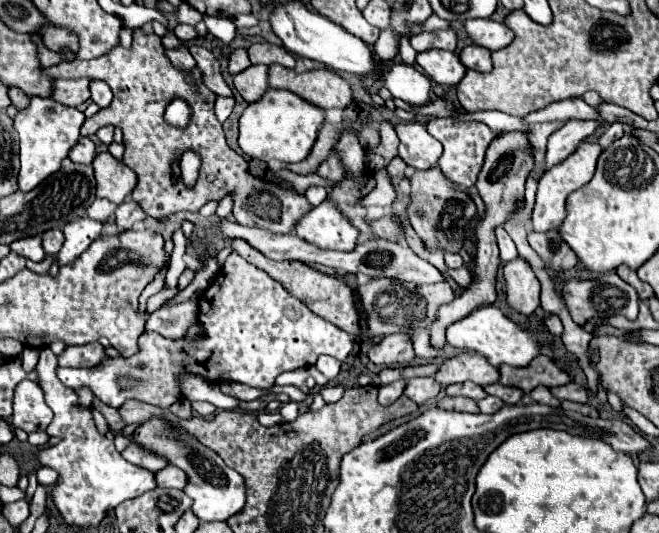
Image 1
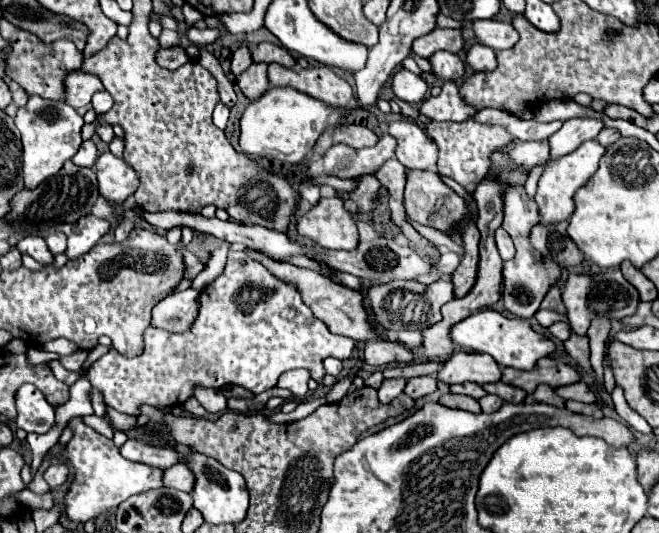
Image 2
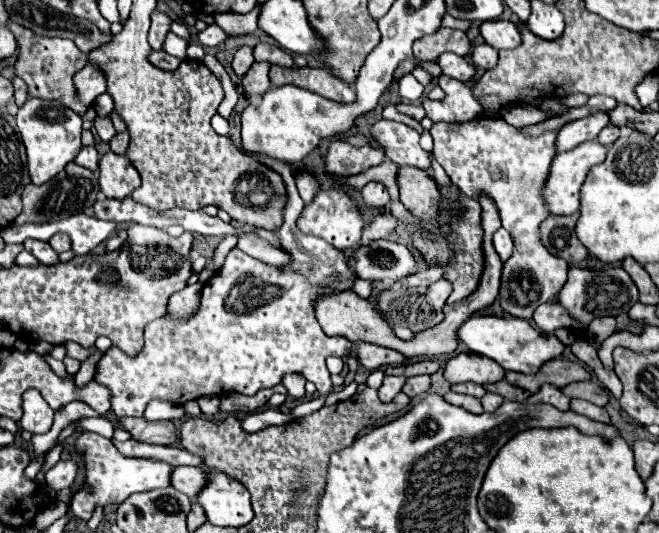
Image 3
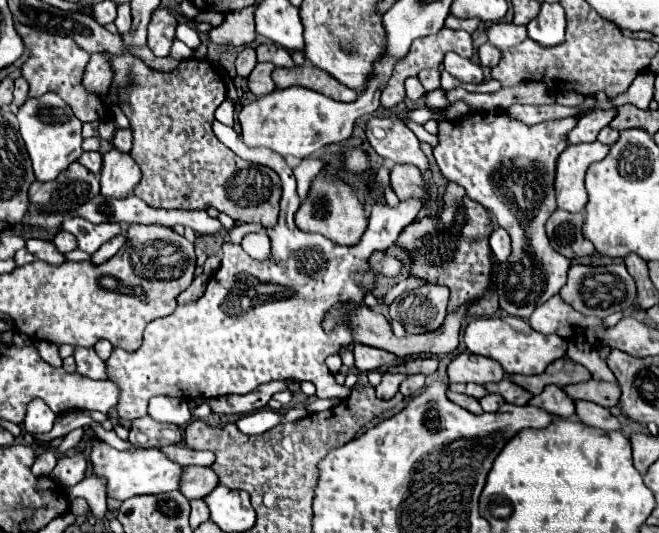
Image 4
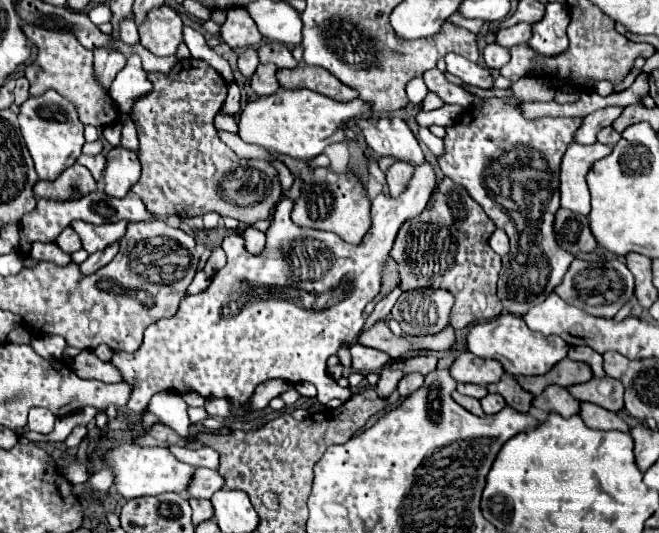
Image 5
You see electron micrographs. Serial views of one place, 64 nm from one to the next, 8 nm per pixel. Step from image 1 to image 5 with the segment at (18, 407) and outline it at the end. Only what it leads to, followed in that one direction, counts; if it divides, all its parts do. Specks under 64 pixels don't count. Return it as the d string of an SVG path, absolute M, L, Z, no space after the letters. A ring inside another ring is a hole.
M32 408L28 416L28 430L34 430L38 434L50 434L54 430L56 416L46 408Z

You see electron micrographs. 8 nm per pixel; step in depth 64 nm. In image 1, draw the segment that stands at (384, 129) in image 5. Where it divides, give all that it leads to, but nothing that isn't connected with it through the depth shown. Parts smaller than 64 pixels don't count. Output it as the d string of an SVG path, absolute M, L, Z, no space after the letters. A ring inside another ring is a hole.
M408 122L394 126L400 146L398 156L416 170L428 170L438 164L442 156L442 144L426 132L426 124L422 122Z

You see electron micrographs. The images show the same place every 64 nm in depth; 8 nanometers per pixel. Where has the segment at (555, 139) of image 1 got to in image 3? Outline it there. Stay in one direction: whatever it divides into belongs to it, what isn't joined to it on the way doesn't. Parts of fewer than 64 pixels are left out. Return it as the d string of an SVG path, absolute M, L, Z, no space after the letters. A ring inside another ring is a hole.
M596 112L596 114L590 114L586 118L568 122L562 128L562 132L558 132L558 140L556 140L558 152L572 150L572 148L576 148L578 144L582 144L586 140L596 140L600 130L608 124L610 124L608 112Z

